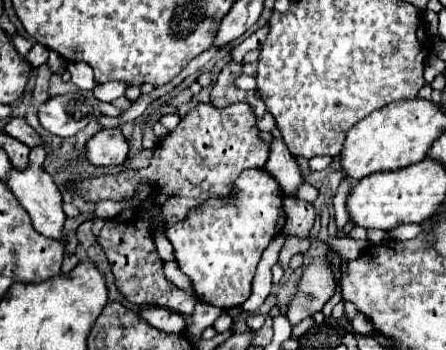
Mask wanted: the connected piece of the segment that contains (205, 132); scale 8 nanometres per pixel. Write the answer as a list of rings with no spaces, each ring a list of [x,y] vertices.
[[[211,102],[209,104],[197,104],[187,116],[181,118],[181,122],[177,124],[177,128],[173,132],[169,132],[163,140],[157,142],[157,148],[153,152],[151,164],[147,168],[141,170],[121,170],[119,174],[105,174],[105,176],[97,176],[97,178],[83,178],[79,182],[71,182],[67,188],[77,194],[79,198],[83,198],[85,202],[91,204],[99,204],[101,200],[113,200],[113,202],[125,202],[131,200],[137,194],[137,186],[141,182],[151,184],[153,186],[153,194],[147,196],[141,204],[131,206],[121,210],[117,216],[109,218],[109,222],[105,224],[105,228],[99,232],[97,242],[103,246],[109,262],[113,264],[113,274],[117,280],[119,290],[125,294],[125,298],[133,304],[147,304],[147,306],[163,306],[163,308],[171,308],[183,316],[191,316],[193,314],[193,306],[197,304],[195,294],[185,292],[181,288],[177,288],[173,282],[169,282],[165,278],[163,272],[163,260],[157,254],[155,248],[155,240],[153,236],[157,232],[165,232],[169,226],[173,226],[175,222],[183,220],[187,216],[189,210],[201,206],[207,200],[227,200],[231,198],[231,186],[235,184],[237,176],[245,170],[245,168],[263,168],[269,156],[269,144],[263,142],[263,138],[259,136],[261,130],[255,128],[255,112],[251,112],[251,108],[247,108],[247,104],[231,104],[227,108],[215,108]]]

